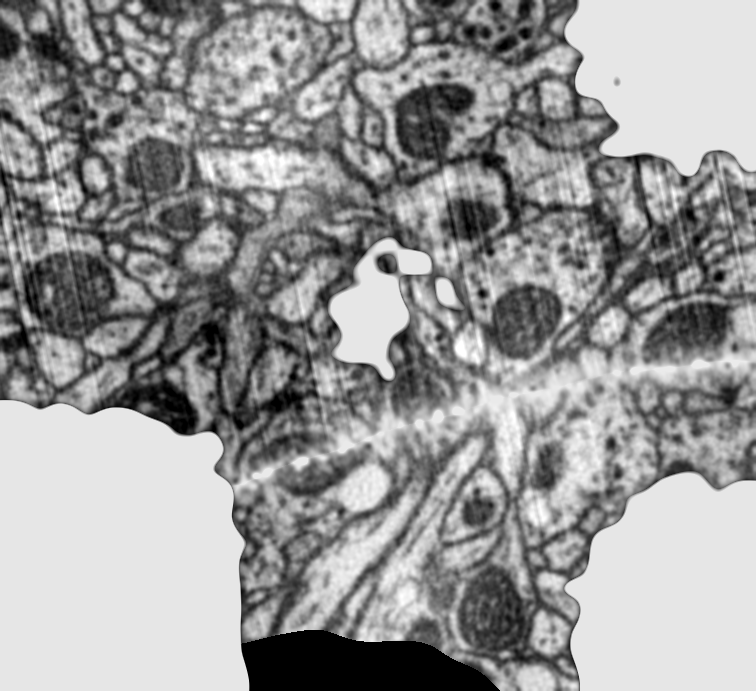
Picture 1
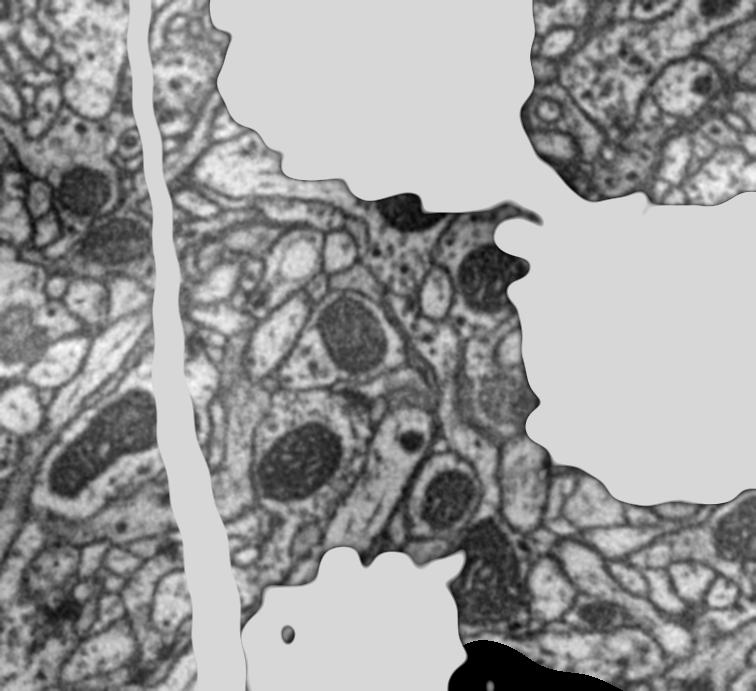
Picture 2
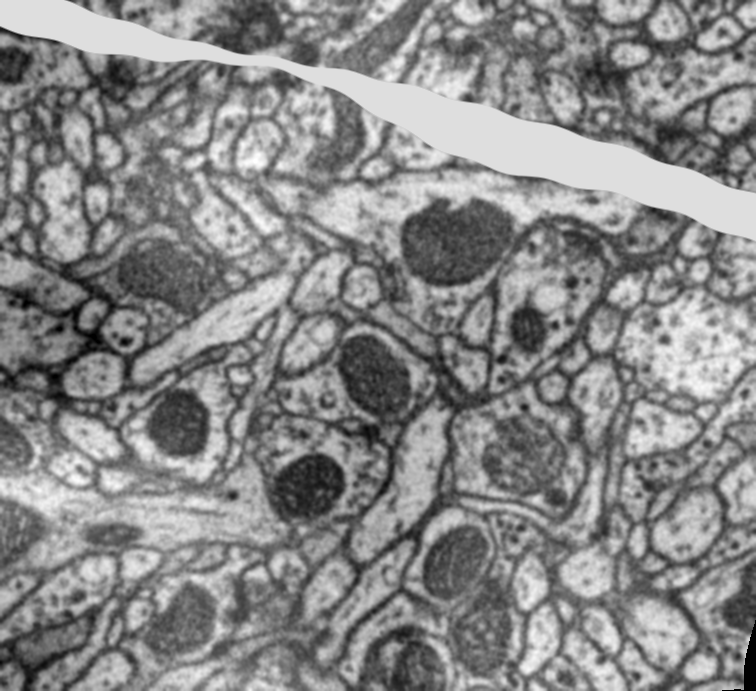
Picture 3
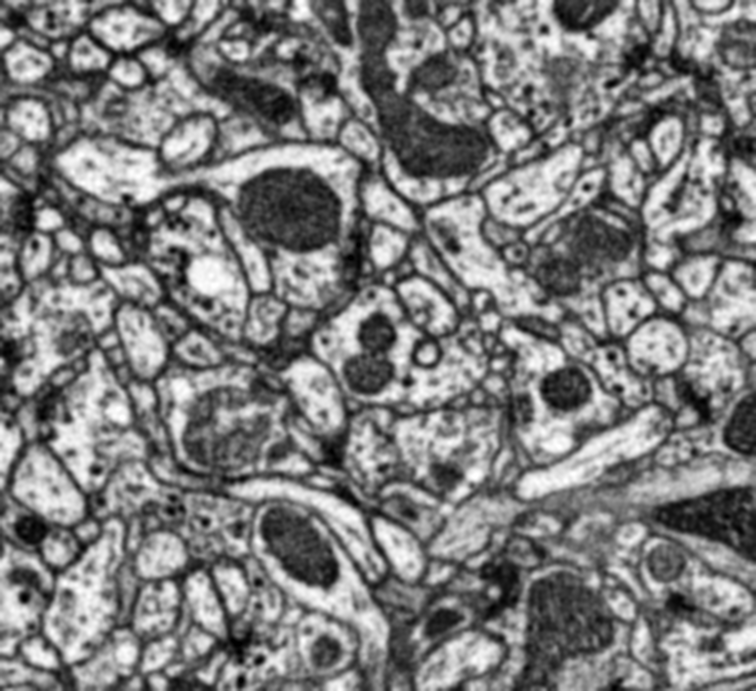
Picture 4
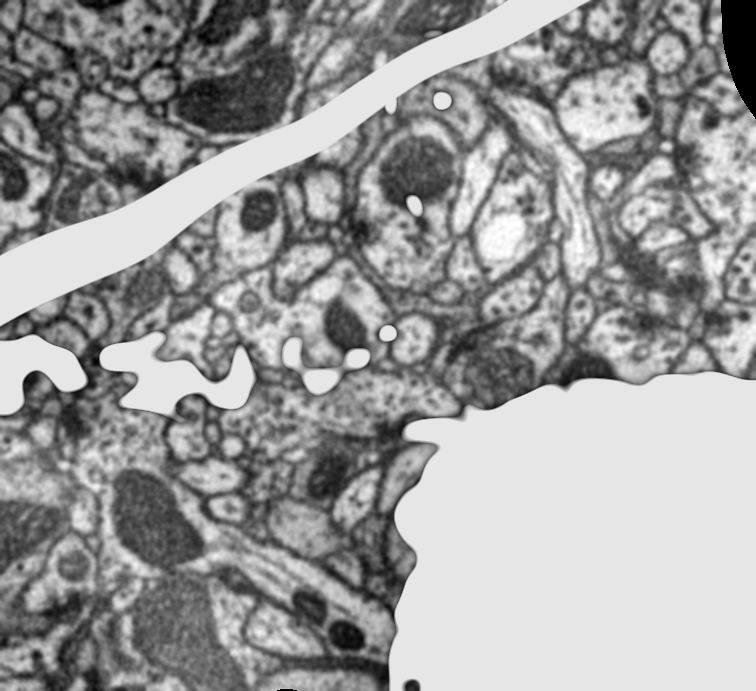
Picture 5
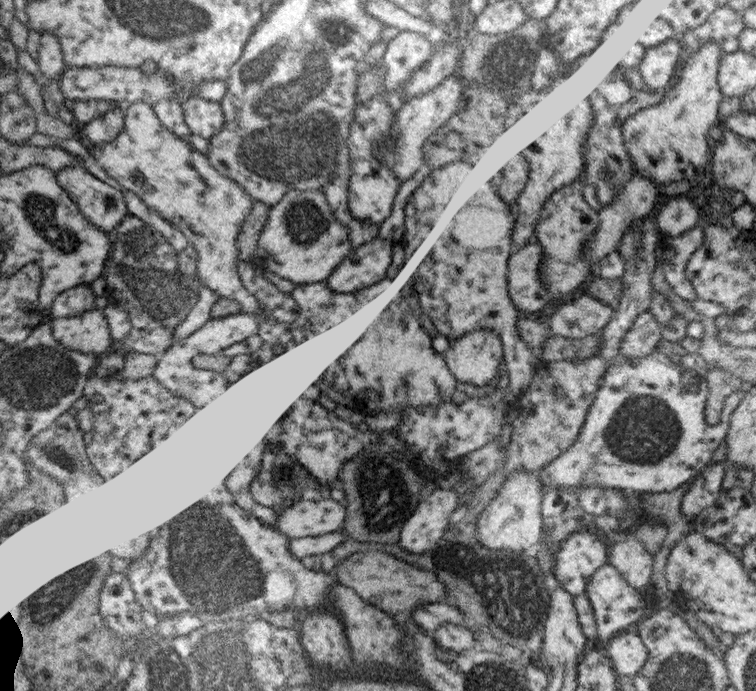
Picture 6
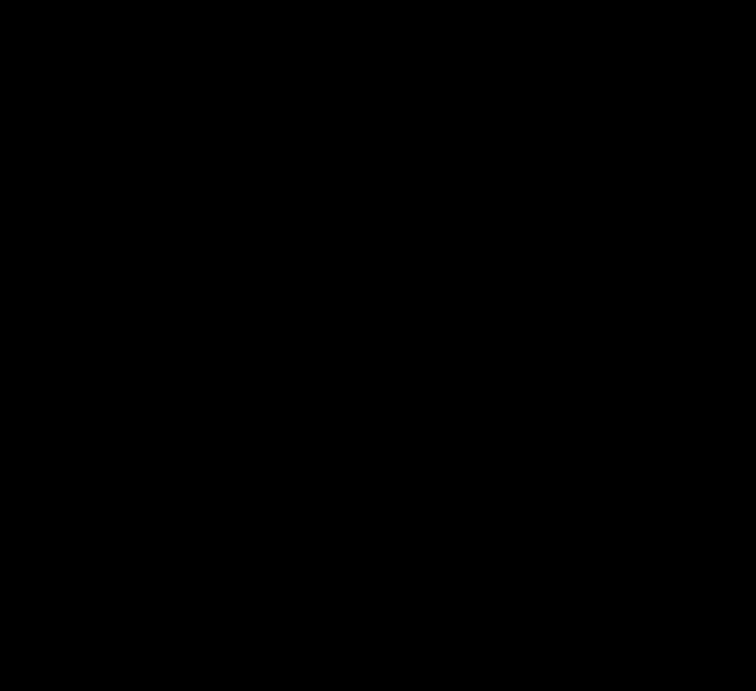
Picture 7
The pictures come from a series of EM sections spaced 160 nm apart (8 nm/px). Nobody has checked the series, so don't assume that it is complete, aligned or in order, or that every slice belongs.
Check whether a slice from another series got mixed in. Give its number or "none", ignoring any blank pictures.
none

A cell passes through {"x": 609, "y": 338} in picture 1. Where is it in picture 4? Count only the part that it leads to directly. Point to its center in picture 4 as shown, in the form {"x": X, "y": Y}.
{"x": 104, "y": 246}

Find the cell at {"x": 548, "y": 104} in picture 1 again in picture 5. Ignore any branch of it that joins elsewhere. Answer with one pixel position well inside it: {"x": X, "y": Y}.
{"x": 538, "y": 126}

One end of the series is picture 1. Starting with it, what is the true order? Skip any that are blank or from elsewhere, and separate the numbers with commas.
1, 2, 3, 4, 5, 6

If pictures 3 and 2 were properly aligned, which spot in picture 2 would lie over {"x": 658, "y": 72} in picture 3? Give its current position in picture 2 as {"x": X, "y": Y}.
{"x": 599, "y": 49}

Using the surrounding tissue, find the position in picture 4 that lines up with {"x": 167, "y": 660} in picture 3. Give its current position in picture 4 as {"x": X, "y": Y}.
{"x": 585, "y": 648}

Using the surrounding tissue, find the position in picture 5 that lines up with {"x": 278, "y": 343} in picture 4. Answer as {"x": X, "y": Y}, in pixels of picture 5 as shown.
{"x": 440, "y": 310}

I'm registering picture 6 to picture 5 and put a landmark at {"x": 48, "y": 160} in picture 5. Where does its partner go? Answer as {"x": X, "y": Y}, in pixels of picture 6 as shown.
{"x": 108, "y": 208}

